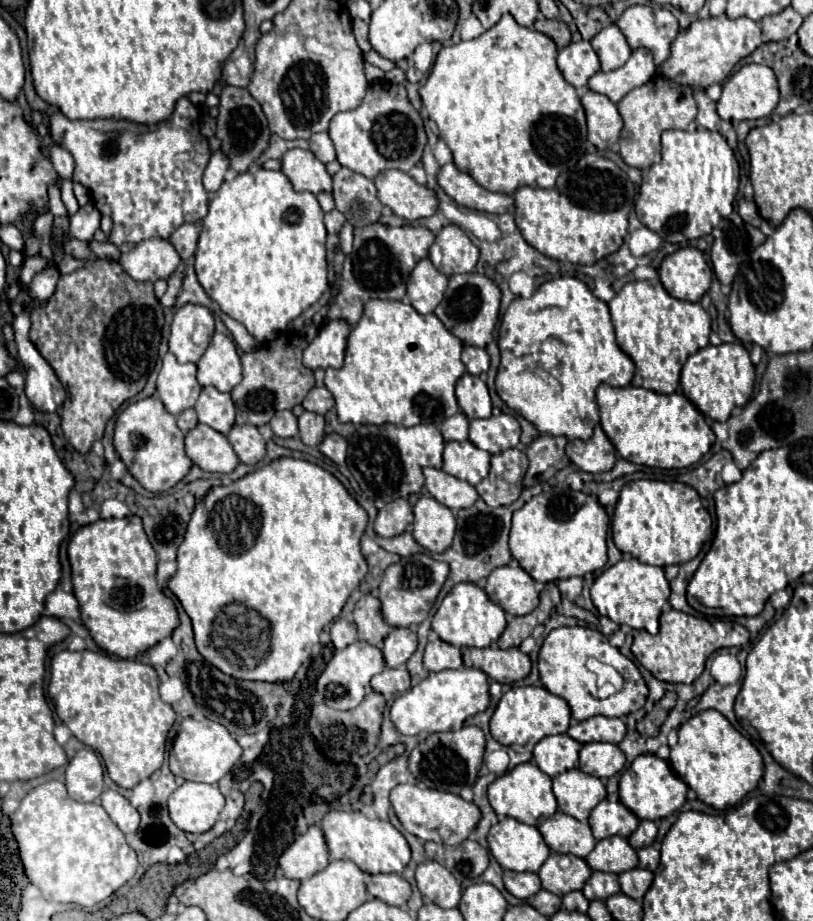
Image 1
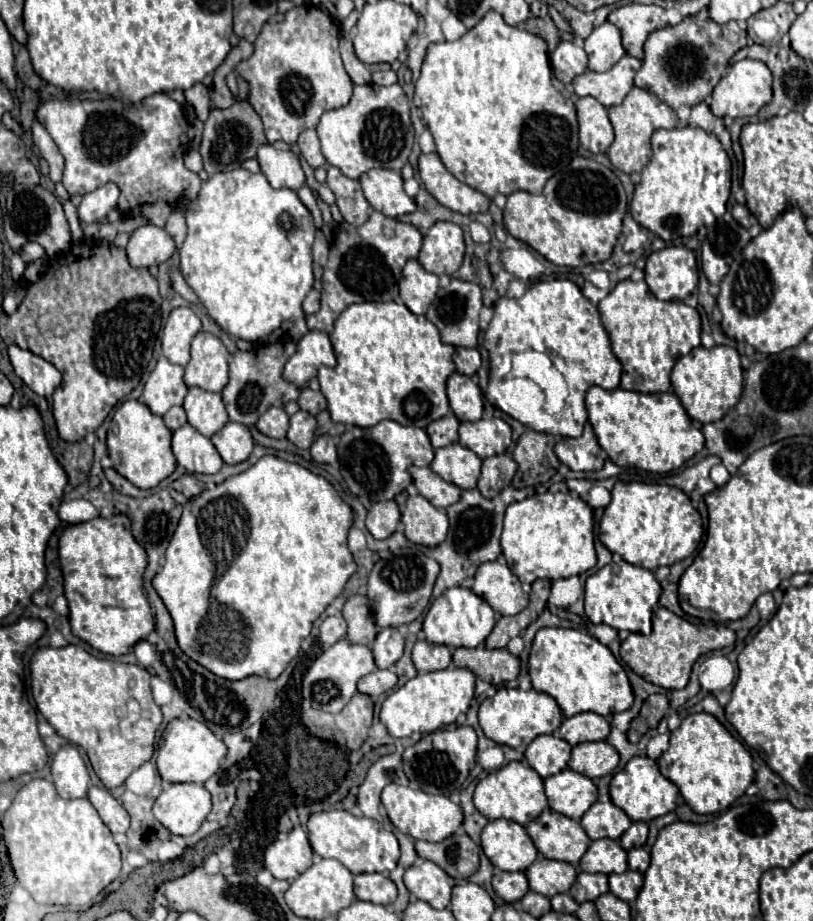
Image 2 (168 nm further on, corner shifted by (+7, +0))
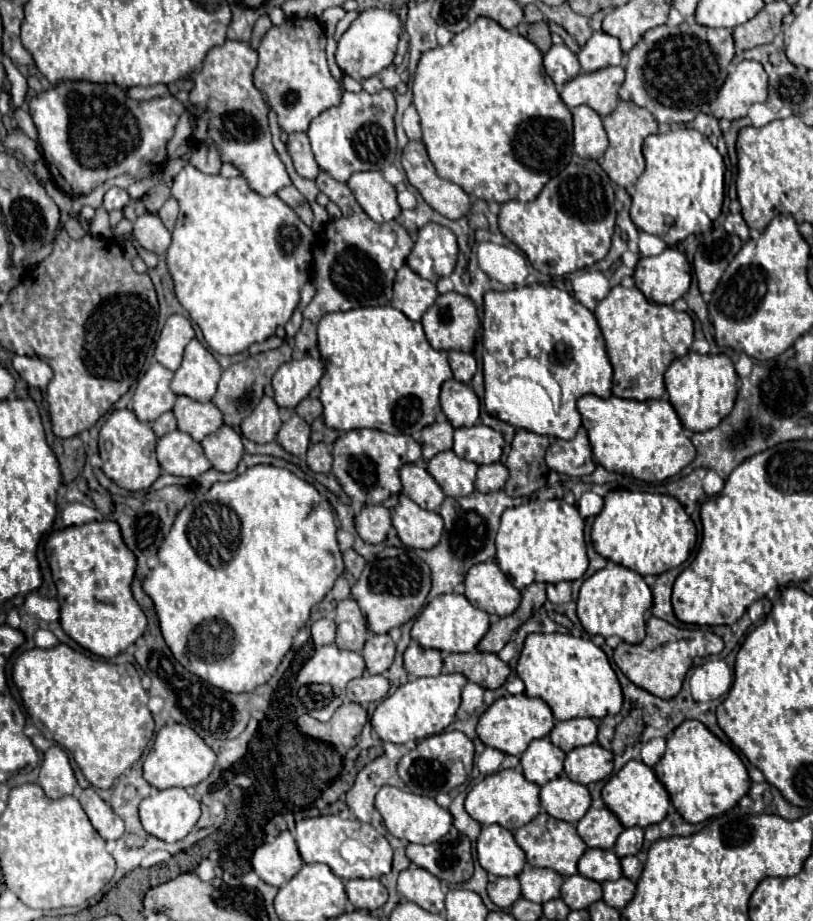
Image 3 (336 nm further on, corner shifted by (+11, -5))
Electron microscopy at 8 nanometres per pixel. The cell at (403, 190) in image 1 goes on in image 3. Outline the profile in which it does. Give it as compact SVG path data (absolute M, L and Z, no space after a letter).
M379 171L353 173L347 185L353 191L357 203L373 221L391 221L401 213L401 207L397 205L395 187L387 183Z

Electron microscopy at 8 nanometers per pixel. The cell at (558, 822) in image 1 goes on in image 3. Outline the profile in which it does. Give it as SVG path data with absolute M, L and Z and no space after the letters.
M541 811L533 821L523 825L521 829L517 829L515 841L523 849L529 865L553 869L563 877L577 873L577 861L581 859L581 855L587 849L585 841L581 841L581 837L575 831L575 825L571 825L567 821L559 821L555 817L549 817L549 813L545 813L545 811Z

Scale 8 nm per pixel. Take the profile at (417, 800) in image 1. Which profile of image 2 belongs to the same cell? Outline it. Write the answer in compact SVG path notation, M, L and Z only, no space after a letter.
M391 782L383 788L381 802L387 810L389 820L395 824L395 828L407 836L413 836L415 840L427 840L427 842L441 842L449 838L461 824L463 824L463 810L459 804L451 802L447 796L433 796L419 788L409 788L407 784Z

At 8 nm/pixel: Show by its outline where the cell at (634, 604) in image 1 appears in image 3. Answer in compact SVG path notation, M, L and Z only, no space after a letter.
M609 563L583 581L577 597L577 615L589 635L617 635L627 643L641 643L645 639L645 615L651 609L651 601L651 589L639 573Z

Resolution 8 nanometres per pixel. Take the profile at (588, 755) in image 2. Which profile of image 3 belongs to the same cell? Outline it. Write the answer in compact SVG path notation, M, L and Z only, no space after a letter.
M599 743L583 745L567 753L565 773L571 781L589 785L609 777L613 771L613 753L603 749Z

